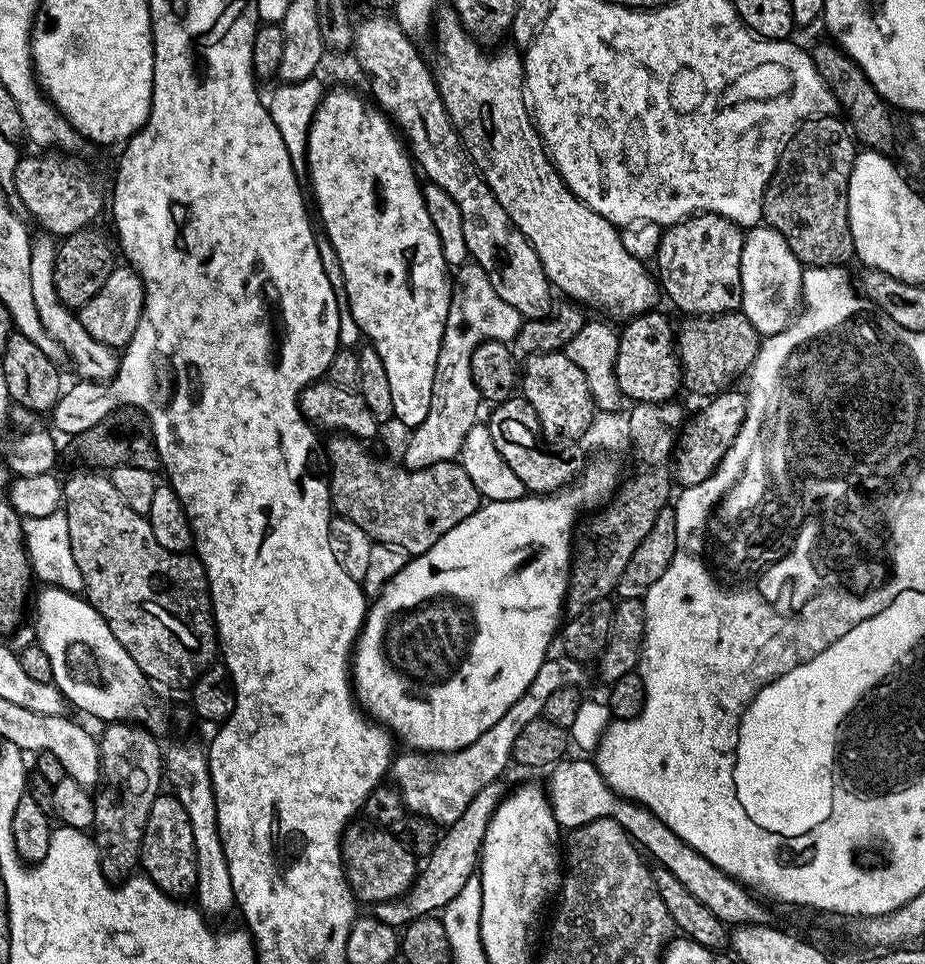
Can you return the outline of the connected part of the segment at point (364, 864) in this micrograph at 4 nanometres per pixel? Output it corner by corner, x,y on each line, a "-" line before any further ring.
353,822
340,839
340,857
344,863
344,877
356,895
357,901
369,902
398,899
416,881
418,857
402,846
399,835
387,827
377,827
371,822

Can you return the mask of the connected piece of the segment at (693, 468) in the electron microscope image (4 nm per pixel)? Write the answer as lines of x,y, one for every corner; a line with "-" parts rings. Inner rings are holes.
725,390
719,396
711,397
708,404
696,417
685,423
678,436
674,449
674,480
677,485
689,488
698,486
698,482
706,482
710,474
722,462
727,451
739,441
742,435
743,420
747,416
748,396
743,391

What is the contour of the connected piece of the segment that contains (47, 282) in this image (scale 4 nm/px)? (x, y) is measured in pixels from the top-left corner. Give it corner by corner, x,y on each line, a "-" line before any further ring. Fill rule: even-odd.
48,234
32,236
32,249
30,250
30,290
34,293
34,306
38,309
38,318
42,318
42,326
64,348
65,357
76,367
81,381
108,381
117,374
117,349
96,342
90,338
86,326
82,326
79,315
73,309
65,306
58,298
54,286
54,262
56,261
57,241

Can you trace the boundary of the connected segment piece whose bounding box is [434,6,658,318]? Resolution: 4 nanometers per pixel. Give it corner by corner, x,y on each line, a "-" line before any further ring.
444,6
437,11
435,17
434,17
434,37
436,36
436,64
434,60
434,75
436,78
436,85
438,86
438,90
440,91
440,97
442,98
442,102
446,106
446,114
450,118
450,122
454,127
456,128
456,133
460,135
460,141
464,143
464,151
468,153
468,157
472,160
473,164
476,165
476,169
479,170
481,176
484,177
484,180
488,185
490,186
490,190
494,194
494,198
498,198
498,202
502,202
502,210
506,210
506,214
508,217
512,220
512,225
514,225
521,234
525,236
526,239
530,242
530,246
534,246
534,250
538,254
538,258
542,262
542,270
544,271
545,274
548,276
548,283
552,285
553,289
557,293
560,292
565,292
567,299
572,302
579,302
581,305
587,306
589,309
592,308
601,308
602,311
604,312
609,312
610,315
612,316
624,316
623,318
631,318
633,316
640,316
644,312
651,312
653,309
657,307
656,304
656,292
658,296
658,280
655,275
650,271
649,265
645,263
645,261
639,260
638,258
634,258
634,254
628,253
626,250
626,246
622,246
622,242
620,241
620,228
617,227
617,225
612,224
609,220
606,218
602,218
602,214
598,214
594,209
592,209
590,206
586,206
585,204
580,201
576,195
571,192
571,190
568,189
566,186
566,182
563,180
562,177
560,177
560,172
556,169
556,165
553,164
552,162
552,157
548,155
548,150
544,146
544,141
541,140
539,132
536,130
536,126
534,123
534,117
530,111
530,104
529,101
526,99
526,89
524,86
524,62
521,56
521,53
519,51
516,52
488,52
492,50
485,50
480,41
475,40
474,37
472,37
467,30
460,25
460,19
458,18
458,14
454,9
452,9
450,6

